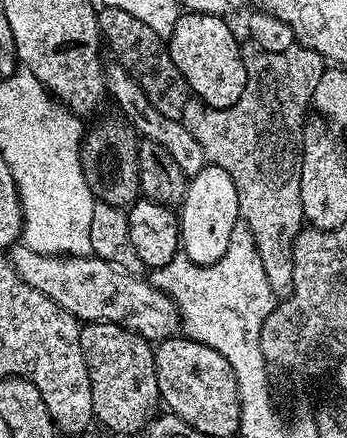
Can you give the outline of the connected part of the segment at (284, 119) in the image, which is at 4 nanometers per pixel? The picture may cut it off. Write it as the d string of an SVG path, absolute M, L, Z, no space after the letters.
M247 41L242 44L242 49L247 80L241 97L237 97L232 107L225 109L213 109L200 99L192 97L185 105L181 121L185 129L189 129L193 137L197 137L197 145L201 145L208 164L221 166L232 177L240 202L239 213L242 222L246 223L253 233L261 265L265 265L265 277L269 277L269 285L276 297L286 297L293 289L291 250L295 238L305 227L301 207L303 127L313 103L315 90L325 70L325 60L321 53L300 45L285 49L285 53L269 53L256 43Z

